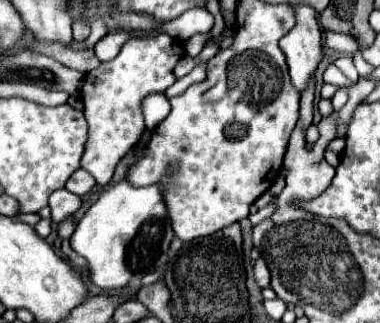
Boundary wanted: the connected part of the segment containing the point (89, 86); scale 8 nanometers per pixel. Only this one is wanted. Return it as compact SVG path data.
M168 34L152 38L130 38L112 62L102 62L96 72L84 76L82 102L88 122L88 140L80 166L94 176L100 186L106 186L114 174L116 164L142 138L144 116L142 100L150 94L164 94L176 82L174 66L184 56L182 44Z

